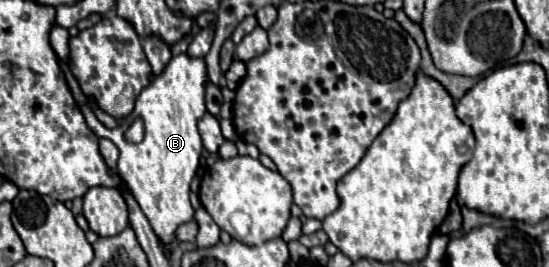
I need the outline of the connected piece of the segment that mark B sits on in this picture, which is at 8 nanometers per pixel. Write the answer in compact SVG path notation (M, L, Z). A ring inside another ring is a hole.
M187 53L173 55L171 61L165 65L165 69L155 75L155 79L141 91L137 97L137 107L125 121L119 123L115 129L107 129L87 107L87 101L83 101L83 93L79 93L79 85L75 77L71 77L68 64L59 61L65 79L75 95L75 99L81 103L81 111L85 115L85 121L89 129L97 137L105 137L113 141L119 149L119 163L117 173L127 183L129 191L133 193L135 201L139 203L141 211L149 219L155 235L163 243L175 241L173 233L175 229L193 219L193 207L189 203L189 183L195 177L195 171L199 167L199 157L203 151L201 135L197 131L197 121L207 113L205 107L205 85L207 85L207 65L203 57L189 57ZM135 119L143 119L145 125L145 137L141 143L129 143L125 139L125 131L133 125Z

